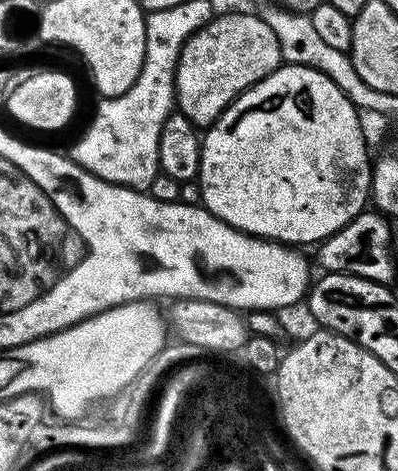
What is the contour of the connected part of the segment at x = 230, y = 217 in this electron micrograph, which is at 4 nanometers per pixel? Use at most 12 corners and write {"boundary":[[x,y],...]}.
{"boundary":[[284,64],[207,127],[202,205],[319,244],[369,205],[358,107]]}

